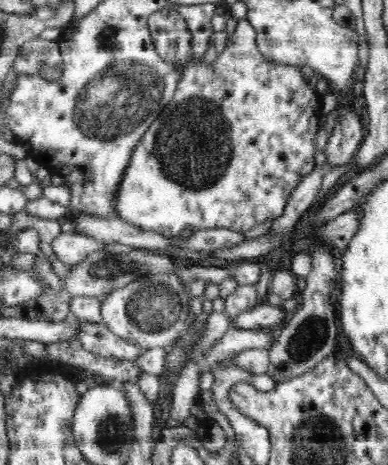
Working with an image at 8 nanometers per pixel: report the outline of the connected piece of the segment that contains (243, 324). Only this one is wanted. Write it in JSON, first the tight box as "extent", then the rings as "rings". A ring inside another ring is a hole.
{"extent":[230,301,290,329],"rings":[[[268,301],[260,302],[256,307],[242,311],[230,320],[230,328],[234,329],[268,329],[274,325],[280,325],[282,321],[288,321],[290,315],[278,306],[272,306]]]}

